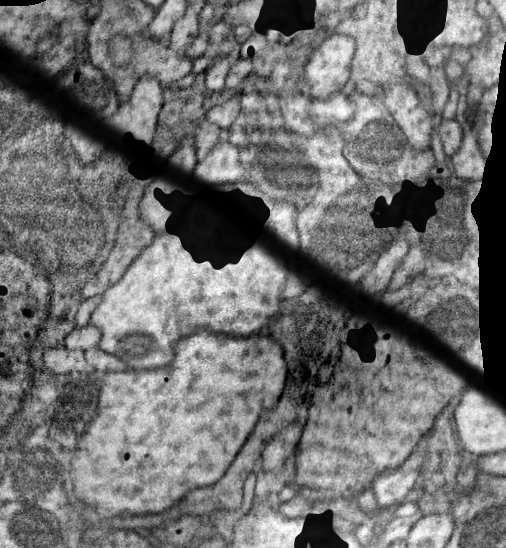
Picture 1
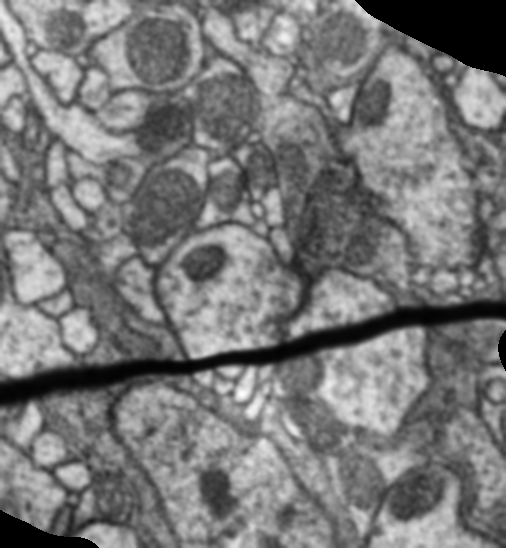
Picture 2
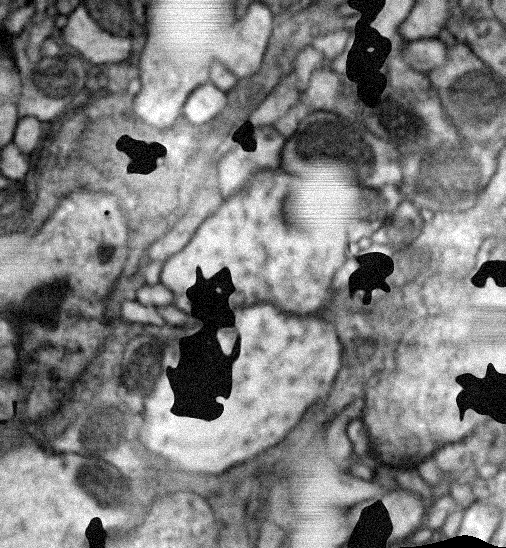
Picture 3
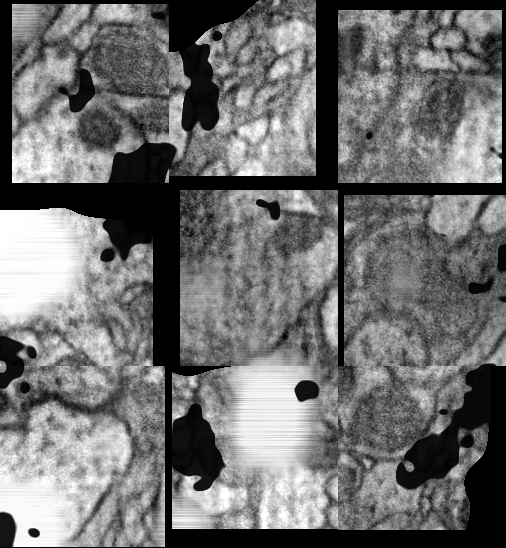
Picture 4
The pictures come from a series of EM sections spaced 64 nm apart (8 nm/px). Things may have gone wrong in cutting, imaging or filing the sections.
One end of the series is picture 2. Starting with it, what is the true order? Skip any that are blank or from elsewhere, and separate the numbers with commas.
2, 3, 4, 1

